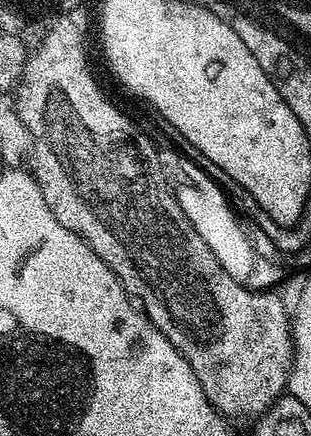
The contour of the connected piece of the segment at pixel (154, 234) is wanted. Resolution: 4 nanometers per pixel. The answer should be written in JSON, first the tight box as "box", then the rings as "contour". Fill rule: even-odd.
{"box":[16,16,294,420],"contour":[[[62,16],[59,22],[56,20],[49,23],[48,29],[41,36],[39,46],[33,47],[32,53],[27,57],[26,67],[23,69],[22,78],[16,87],[16,109],[20,120],[24,122],[24,128],[30,133],[32,143],[32,162],[34,167],[32,173],[38,182],[40,192],[44,196],[44,204],[72,232],[76,232],[85,241],[90,243],[92,252],[108,264],[108,268],[120,280],[127,294],[140,307],[143,314],[149,318],[152,325],[158,329],[169,342],[188,360],[196,380],[200,380],[200,388],[204,396],[214,405],[215,410],[227,420],[234,418],[250,418],[257,420],[261,418],[264,411],[280,397],[283,397],[290,380],[290,369],[294,363],[294,336],[289,316],[286,314],[284,304],[274,292],[259,292],[249,285],[243,284],[239,279],[233,278],[221,267],[220,260],[213,254],[208,244],[197,235],[196,229],[185,214],[179,200],[168,187],[162,183],[164,174],[161,164],[158,162],[156,152],[146,144],[145,138],[140,137],[142,130],[126,114],[121,114],[112,103],[106,99],[104,91],[98,87],[94,74],[90,71],[90,62],[86,59],[86,46],[82,43],[82,30],[73,22],[72,17]]]}

